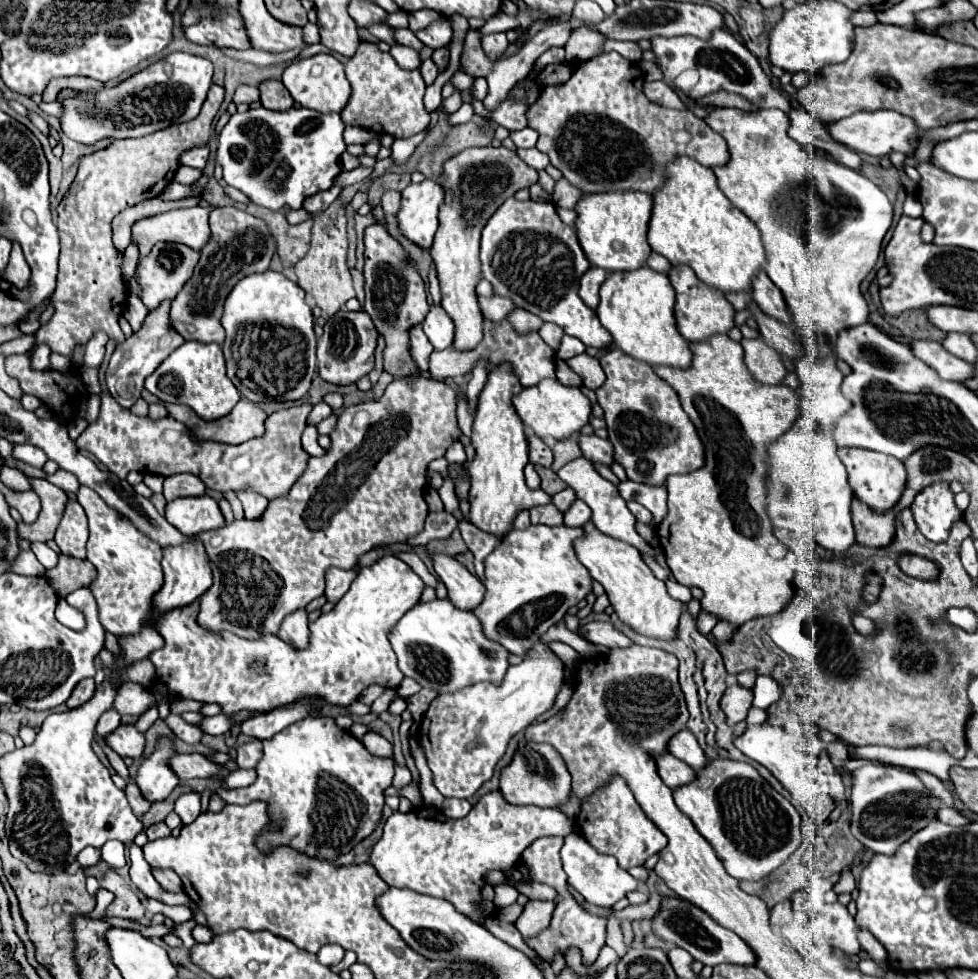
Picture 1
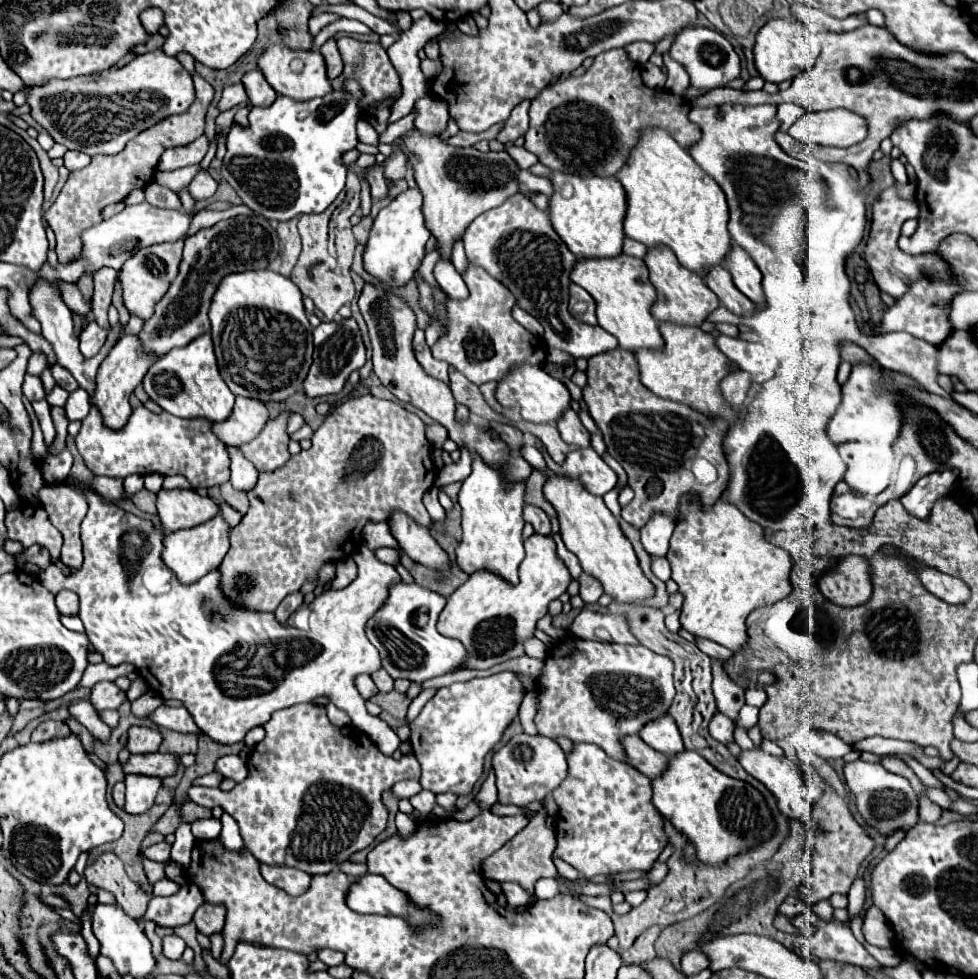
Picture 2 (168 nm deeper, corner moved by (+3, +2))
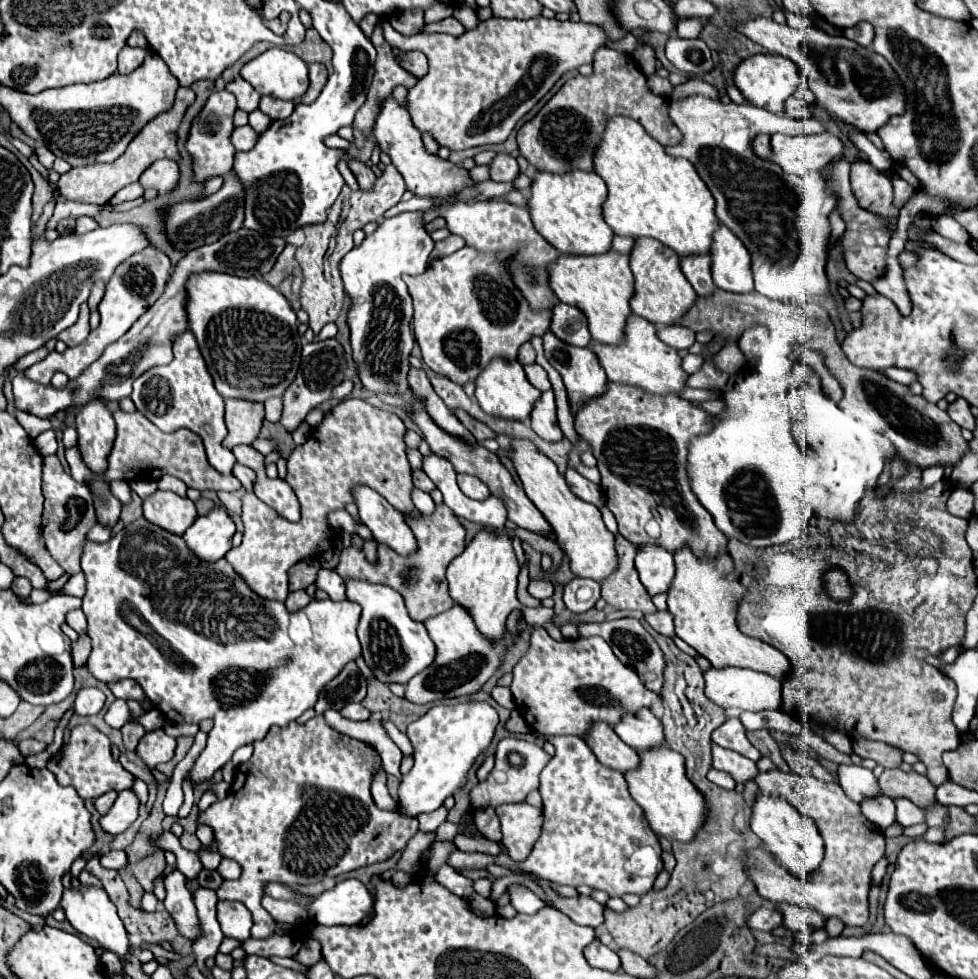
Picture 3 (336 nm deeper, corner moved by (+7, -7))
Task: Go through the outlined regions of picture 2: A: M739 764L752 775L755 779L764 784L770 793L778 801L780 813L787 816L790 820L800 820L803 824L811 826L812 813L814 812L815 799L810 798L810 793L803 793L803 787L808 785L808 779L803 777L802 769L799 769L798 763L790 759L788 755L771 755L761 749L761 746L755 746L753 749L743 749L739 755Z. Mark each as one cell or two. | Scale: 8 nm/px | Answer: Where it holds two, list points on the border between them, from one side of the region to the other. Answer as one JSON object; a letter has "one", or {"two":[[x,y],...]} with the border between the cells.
{"A":"one"}

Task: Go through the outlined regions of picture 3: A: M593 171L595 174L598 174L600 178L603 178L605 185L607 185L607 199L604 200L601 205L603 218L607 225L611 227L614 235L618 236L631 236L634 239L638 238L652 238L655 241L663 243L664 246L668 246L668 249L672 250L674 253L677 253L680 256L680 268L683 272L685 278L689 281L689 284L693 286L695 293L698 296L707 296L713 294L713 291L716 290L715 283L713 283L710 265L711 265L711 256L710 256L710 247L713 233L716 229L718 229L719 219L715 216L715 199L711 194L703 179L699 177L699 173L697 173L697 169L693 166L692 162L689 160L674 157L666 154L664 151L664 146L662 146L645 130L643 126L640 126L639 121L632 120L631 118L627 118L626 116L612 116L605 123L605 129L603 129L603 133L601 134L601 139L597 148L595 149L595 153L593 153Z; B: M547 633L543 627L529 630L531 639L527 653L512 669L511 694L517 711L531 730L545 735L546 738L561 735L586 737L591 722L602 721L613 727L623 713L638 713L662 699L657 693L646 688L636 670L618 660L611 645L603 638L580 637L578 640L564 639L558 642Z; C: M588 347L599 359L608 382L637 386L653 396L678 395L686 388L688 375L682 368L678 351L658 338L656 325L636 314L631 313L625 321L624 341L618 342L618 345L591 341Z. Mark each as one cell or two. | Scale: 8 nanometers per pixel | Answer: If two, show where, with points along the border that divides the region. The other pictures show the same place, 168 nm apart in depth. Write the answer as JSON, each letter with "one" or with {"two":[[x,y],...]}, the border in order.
{"A":{"two":[[709,252],[694,255],[680,257]]},"B":"one","C":"one"}

